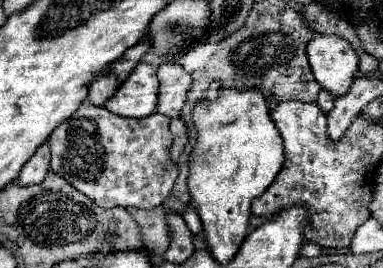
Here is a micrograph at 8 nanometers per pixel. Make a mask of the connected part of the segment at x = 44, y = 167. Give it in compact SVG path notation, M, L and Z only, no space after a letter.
M43 144L37 148L37 152L33 154L33 158L29 162L25 162L21 174L19 174L19 184L21 186L31 186L31 184L39 184L45 180L47 172L49 172L49 158L51 158L51 152L49 152L49 146Z

